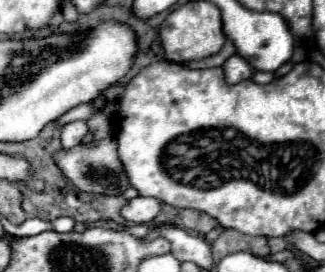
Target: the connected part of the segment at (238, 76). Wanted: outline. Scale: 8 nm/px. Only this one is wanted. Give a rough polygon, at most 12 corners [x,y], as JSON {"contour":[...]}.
{"contour":[[238,55],[224,61],[228,85],[246,81],[252,75],[250,65]]}

